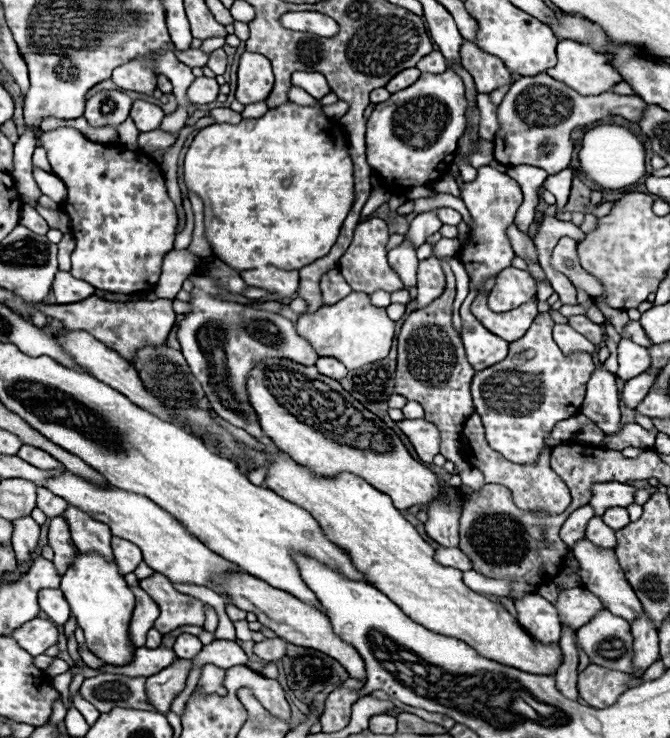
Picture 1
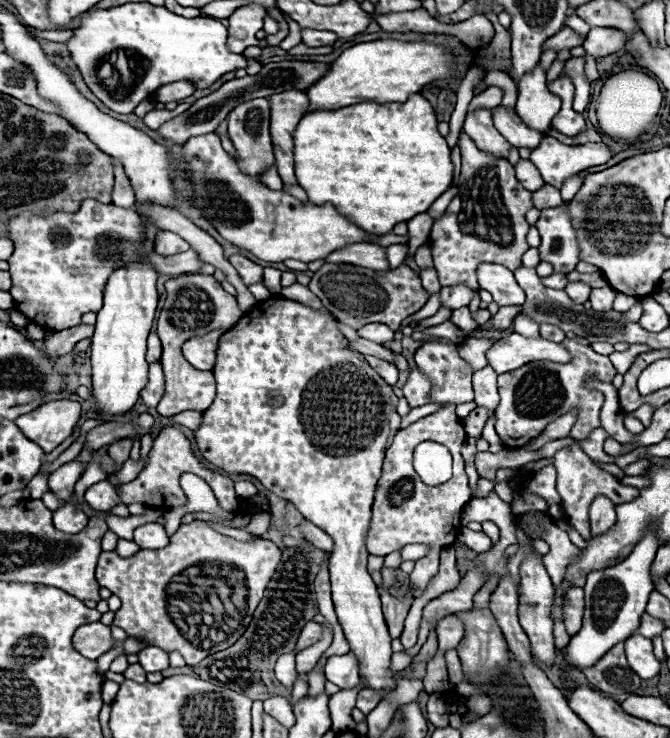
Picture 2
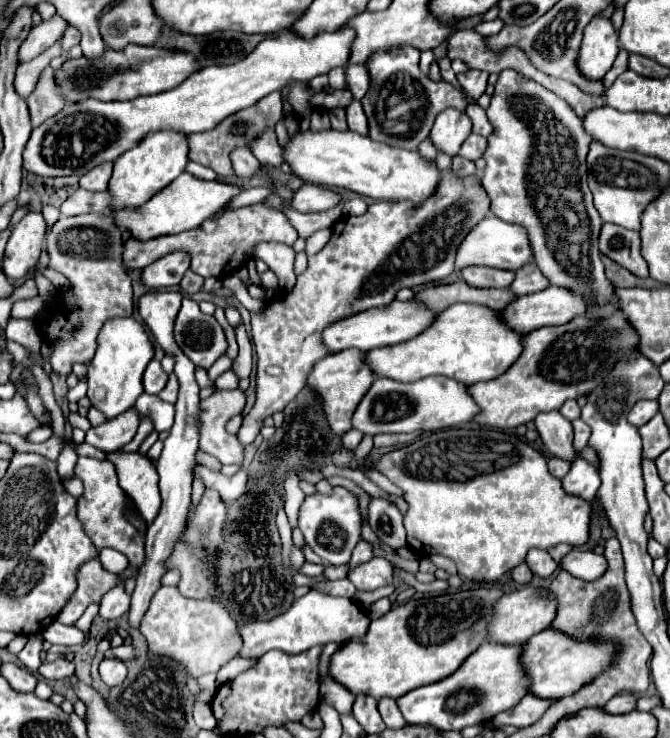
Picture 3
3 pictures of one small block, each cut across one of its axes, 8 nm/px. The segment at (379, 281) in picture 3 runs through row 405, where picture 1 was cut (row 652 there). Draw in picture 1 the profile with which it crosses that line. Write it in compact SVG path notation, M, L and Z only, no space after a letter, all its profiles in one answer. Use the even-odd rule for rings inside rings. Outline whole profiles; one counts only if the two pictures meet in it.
M264 638L262 642L254 644L254 654L260 656L266 662L274 662L274 660L282 660L286 656L286 646L282 646L282 638Z

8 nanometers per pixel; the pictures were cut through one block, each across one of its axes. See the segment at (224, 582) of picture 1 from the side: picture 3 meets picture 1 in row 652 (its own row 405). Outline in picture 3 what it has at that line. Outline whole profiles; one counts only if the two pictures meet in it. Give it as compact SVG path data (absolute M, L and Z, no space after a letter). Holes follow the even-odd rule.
M342 350L320 360L308 376L308 386L322 396L328 424L338 436L352 428L352 414L360 404L360 398L368 392L368 386L372 386L372 382L376 380L376 376L372 376L372 370L368 370L368 364L364 364L362 358L362 350Z

